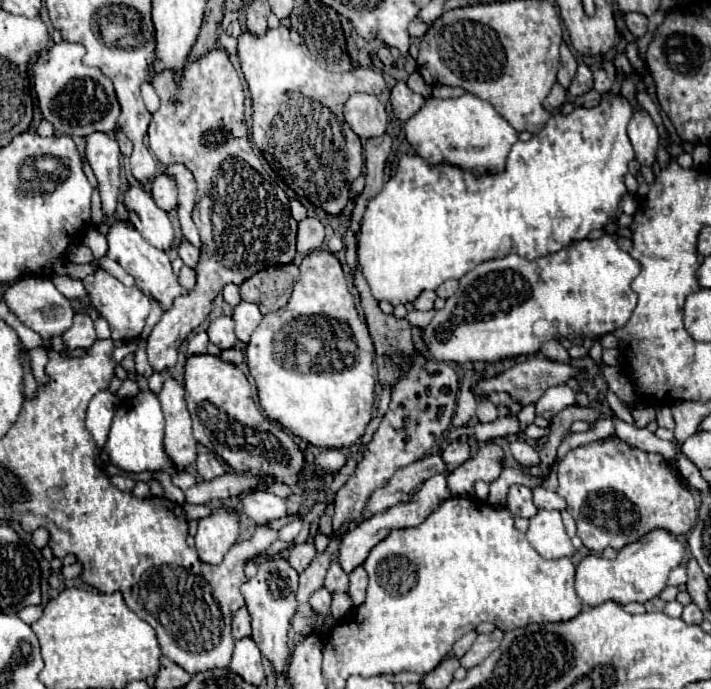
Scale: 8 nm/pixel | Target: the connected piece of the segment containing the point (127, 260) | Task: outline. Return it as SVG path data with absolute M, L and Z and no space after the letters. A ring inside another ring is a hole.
M125 220L113 224L109 228L109 234L107 234L107 242L109 242L109 250L107 250L107 256L115 262L121 264L123 270L127 270L133 278L135 278L135 286L149 298L157 300L159 306L163 310L169 310L173 300L177 296L185 296L189 294L181 284L179 284L179 278L173 274L171 270L171 260L165 252L157 250L155 246L149 246L149 242L145 242L145 238L141 238L141 234L133 228L127 226Z

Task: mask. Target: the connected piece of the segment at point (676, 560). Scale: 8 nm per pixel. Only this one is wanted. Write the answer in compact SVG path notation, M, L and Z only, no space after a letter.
M653 530L645 538L625 546L617 552L613 560L603 556L587 556L579 562L575 570L575 590L585 608L599 606L601 602L615 600L619 604L629 602L647 602L661 594L667 586L667 576L677 568L685 558L685 544L665 530Z

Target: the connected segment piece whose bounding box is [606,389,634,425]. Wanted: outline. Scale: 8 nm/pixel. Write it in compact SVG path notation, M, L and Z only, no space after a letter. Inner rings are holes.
M608 389L606 394L606 399L609 403L610 408L612 411L624 422L632 425L634 422L631 410L626 407L619 398L610 390Z

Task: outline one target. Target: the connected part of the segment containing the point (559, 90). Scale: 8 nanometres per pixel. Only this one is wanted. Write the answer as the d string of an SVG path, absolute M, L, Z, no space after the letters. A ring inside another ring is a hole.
M555 82L553 88L551 88L551 92L549 92L549 96L547 96L545 102L543 102L545 110L549 110L549 112L557 112L557 110L563 106L565 96L567 96L567 90L565 90L559 82Z

